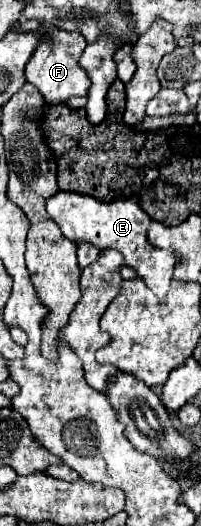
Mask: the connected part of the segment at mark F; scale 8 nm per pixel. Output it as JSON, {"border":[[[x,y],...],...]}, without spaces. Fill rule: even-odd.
{"border":[[[47,28],[47,34],[51,34],[51,46],[39,46],[39,50],[35,50],[31,62],[25,66],[27,82],[43,94],[47,104],[61,104],[73,96],[85,96],[91,80],[79,66],[79,54],[83,52],[83,46],[87,46],[87,40],[81,32],[67,32],[59,28]]]}

